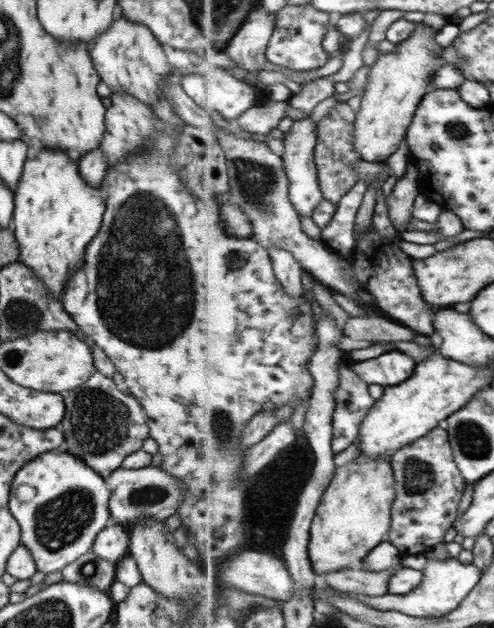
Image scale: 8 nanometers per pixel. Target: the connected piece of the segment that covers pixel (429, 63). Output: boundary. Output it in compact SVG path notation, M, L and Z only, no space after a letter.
M421 25L415 29L415 33L406 41L399 43L393 51L381 53L377 64L367 72L368 82L361 96L361 106L358 111L355 132L355 148L361 154L364 163L386 162L405 143L410 125L414 122L414 115L418 110L422 99L433 89L432 80L435 76L435 66L441 59L439 49L443 47L435 41L435 31L433 27Z

